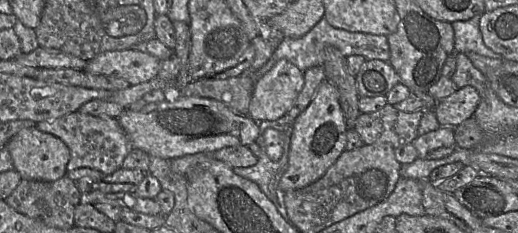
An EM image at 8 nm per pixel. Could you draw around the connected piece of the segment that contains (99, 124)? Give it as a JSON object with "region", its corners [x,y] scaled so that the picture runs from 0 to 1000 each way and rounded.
{"region":[[[141,481],[131,494],[71,528],[71,554],[116,592],[133,631],[137,678],[129,730],[151,721],[178,721],[201,751],[210,751],[236,721],[236,700],[257,639],[232,528],[222,506],[180,498],[158,481]]]}

